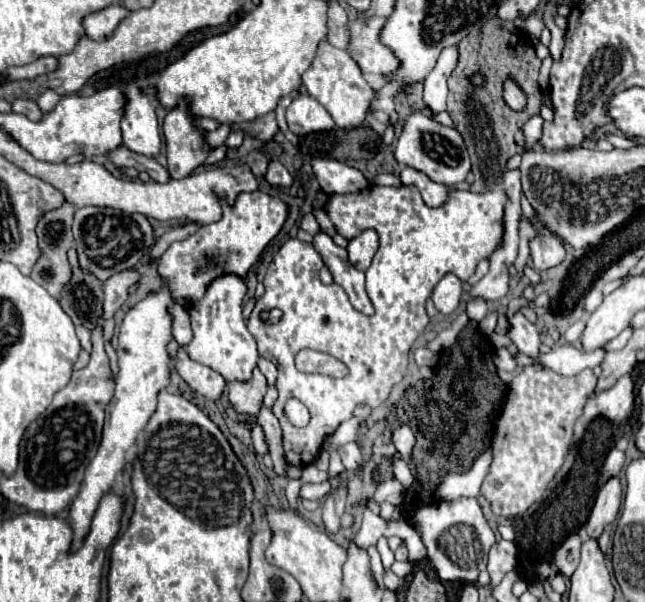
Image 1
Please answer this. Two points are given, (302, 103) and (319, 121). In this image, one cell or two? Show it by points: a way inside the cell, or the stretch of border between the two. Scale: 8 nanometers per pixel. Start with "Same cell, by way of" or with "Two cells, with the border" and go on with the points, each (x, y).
Same cell, by way of (306, 123)

